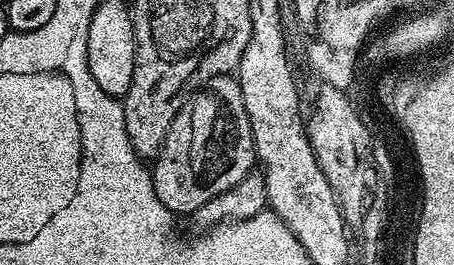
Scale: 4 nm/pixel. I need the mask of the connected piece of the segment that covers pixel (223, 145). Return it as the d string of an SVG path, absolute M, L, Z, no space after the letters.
M213 77L212 81L203 87L204 91L201 94L193 96L189 106L181 105L179 112L174 116L174 124L170 124L170 132L166 132L166 140L160 153L154 159L156 167L151 167L154 192L173 215L195 215L198 208L202 208L222 192L234 188L234 184L245 178L256 162L256 149L252 147L252 129L246 116L246 104L242 104L240 83L235 77L224 77Z

